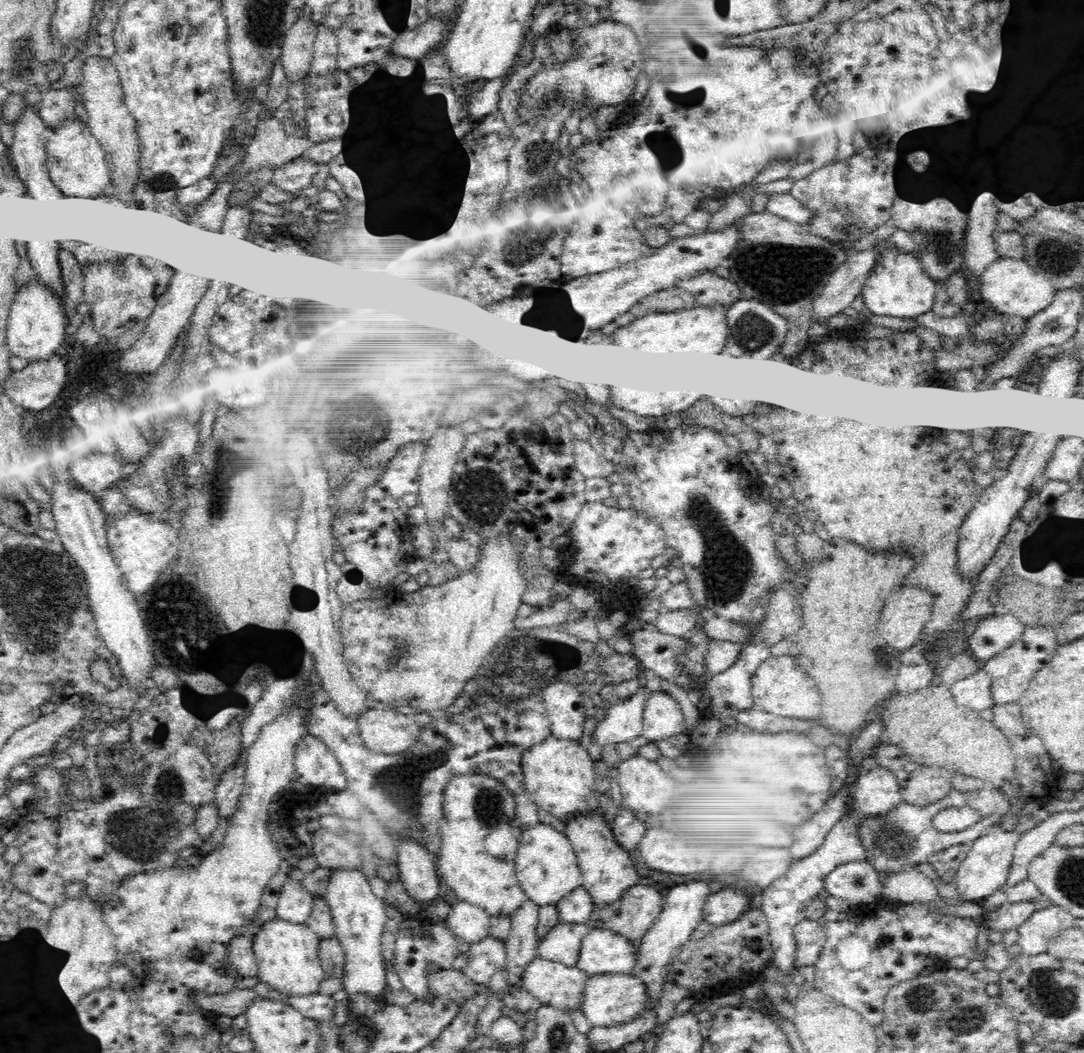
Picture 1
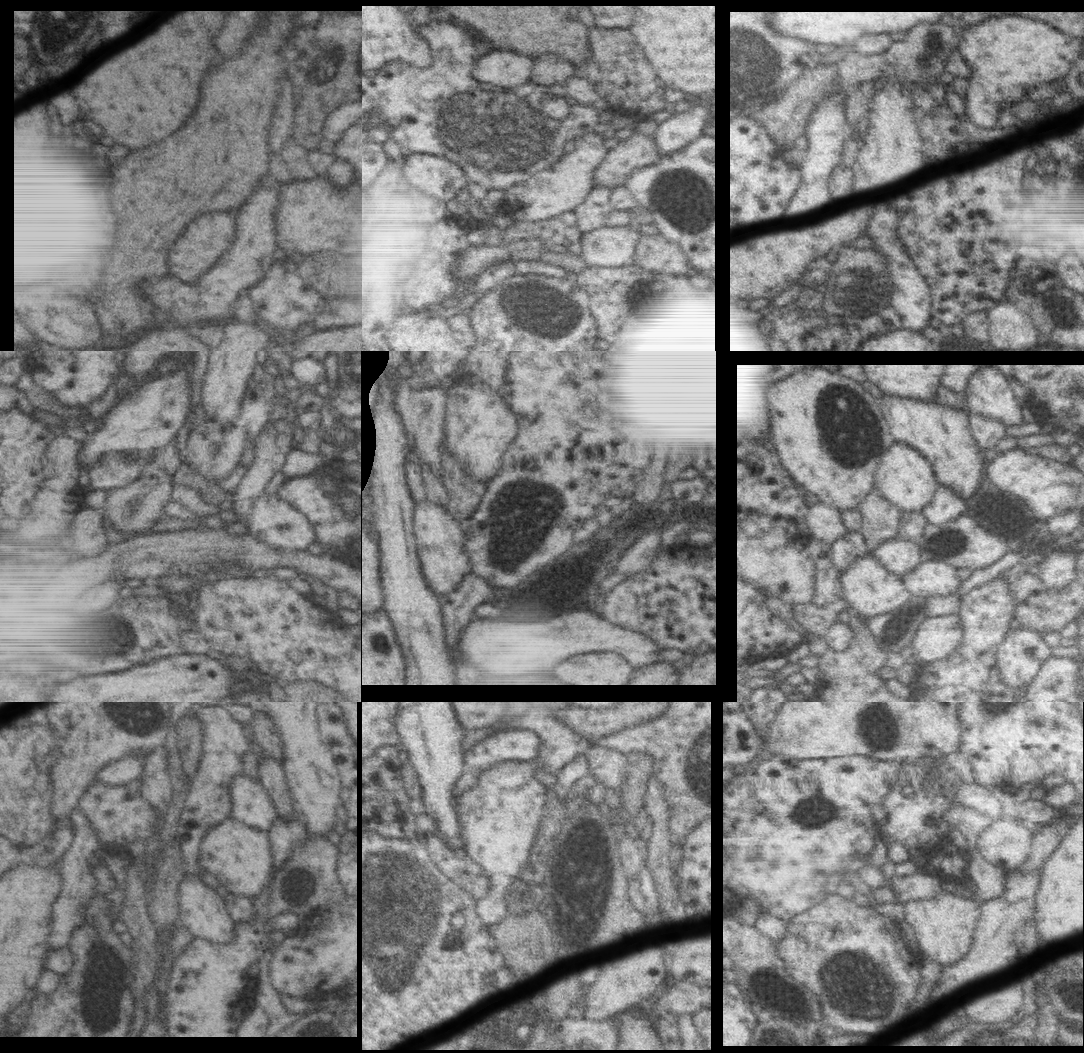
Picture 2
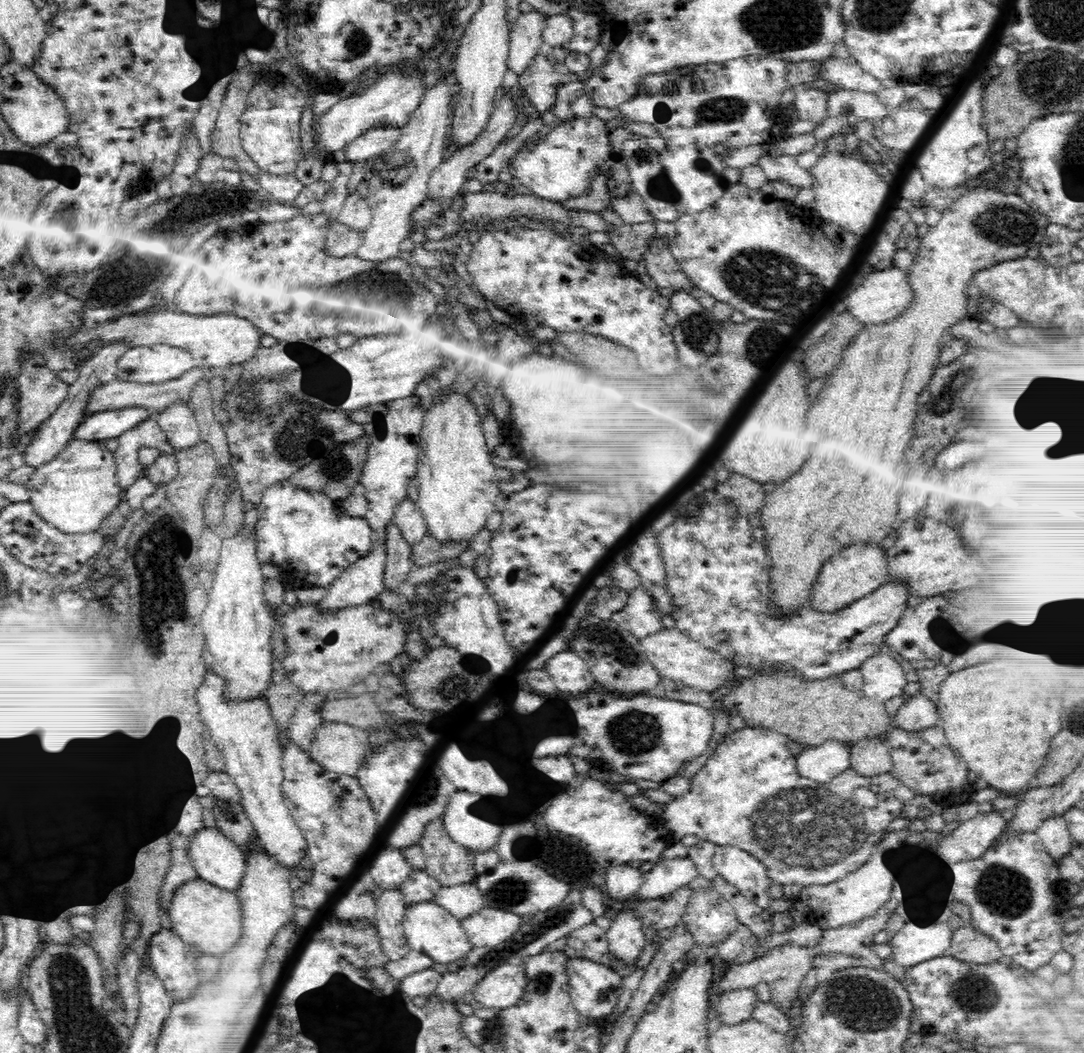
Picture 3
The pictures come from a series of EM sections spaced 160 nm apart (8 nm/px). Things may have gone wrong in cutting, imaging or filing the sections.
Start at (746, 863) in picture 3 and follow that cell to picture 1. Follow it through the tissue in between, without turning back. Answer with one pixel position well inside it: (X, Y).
(857, 883)

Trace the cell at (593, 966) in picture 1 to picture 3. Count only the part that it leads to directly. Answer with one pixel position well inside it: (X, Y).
(491, 927)

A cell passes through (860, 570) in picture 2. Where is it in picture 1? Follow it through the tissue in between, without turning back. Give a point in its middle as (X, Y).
(552, 984)

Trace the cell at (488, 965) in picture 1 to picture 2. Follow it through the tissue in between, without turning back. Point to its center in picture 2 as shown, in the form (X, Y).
(851, 547)

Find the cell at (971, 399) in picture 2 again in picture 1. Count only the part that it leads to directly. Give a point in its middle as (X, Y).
(647, 790)

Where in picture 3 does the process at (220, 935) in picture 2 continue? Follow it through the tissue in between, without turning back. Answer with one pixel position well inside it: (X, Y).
(174, 962)

